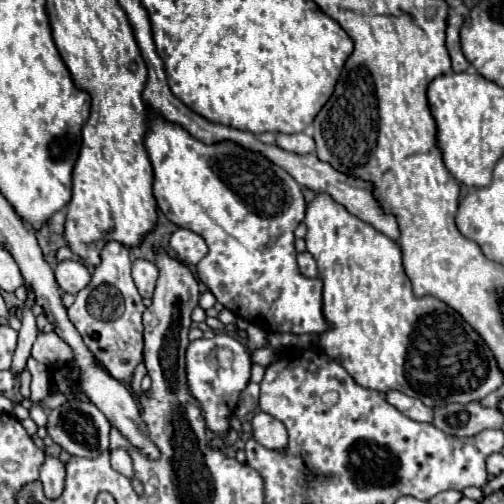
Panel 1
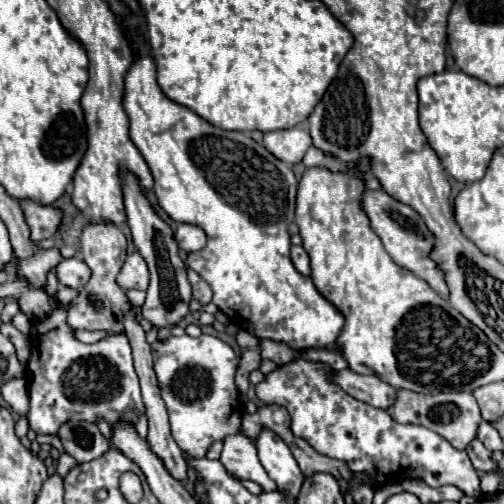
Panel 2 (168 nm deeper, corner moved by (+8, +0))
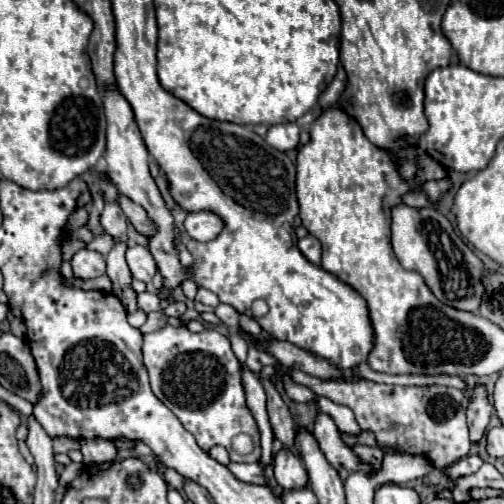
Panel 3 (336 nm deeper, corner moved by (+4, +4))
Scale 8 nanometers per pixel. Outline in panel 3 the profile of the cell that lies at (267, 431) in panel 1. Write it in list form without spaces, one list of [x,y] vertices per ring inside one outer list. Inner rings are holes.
[[[282,450],[274,456],[274,476],[282,490],[300,490],[308,486],[304,462],[288,450]]]

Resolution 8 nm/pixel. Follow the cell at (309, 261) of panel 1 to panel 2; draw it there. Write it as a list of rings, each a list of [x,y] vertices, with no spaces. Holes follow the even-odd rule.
[[[292,246],[292,264],[300,274],[310,276],[310,258],[302,246]]]

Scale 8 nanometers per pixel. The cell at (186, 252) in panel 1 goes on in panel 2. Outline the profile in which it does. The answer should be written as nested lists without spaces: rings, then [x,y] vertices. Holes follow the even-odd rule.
[[[180,224],[178,230],[174,232],[174,238],[178,242],[178,248],[184,250],[186,254],[202,250],[206,244],[206,234],[192,224]]]

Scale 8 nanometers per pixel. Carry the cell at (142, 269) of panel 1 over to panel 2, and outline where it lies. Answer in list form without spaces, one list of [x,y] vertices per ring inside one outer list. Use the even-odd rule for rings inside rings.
[[[134,252],[126,258],[122,270],[120,270],[120,276],[118,276],[118,284],[124,288],[124,290],[130,290],[130,288],[138,288],[138,290],[146,290],[148,288],[148,266],[144,264],[144,258]]]

